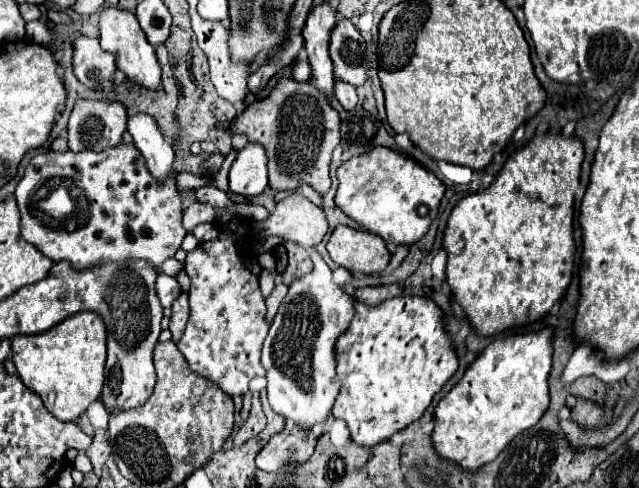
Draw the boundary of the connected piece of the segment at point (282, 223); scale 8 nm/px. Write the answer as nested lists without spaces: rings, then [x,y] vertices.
[[[290,194],[276,204],[276,210],[264,222],[252,224],[258,236],[282,236],[306,250],[316,248],[328,232],[324,212],[302,194]]]

